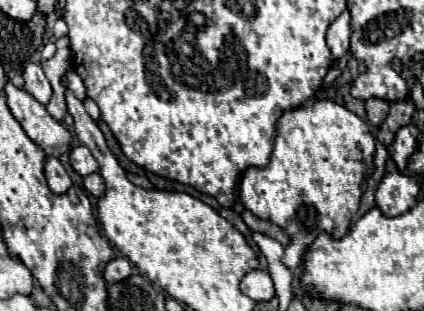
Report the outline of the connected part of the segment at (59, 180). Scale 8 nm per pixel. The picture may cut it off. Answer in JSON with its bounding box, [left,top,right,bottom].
[44,156,72,194]

